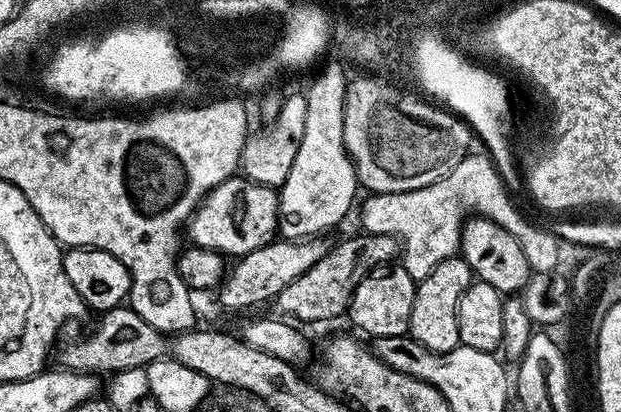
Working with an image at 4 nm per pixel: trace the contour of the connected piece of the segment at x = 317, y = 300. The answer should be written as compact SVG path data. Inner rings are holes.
M360 233L345 239L342 243L333 243L329 251L303 277L295 277L283 293L279 293L275 300L282 316L296 321L298 324L325 323L328 319L337 319L346 314L353 290L377 267L392 264L399 255L399 244L395 237L390 235L370 235ZM290 315L290 316L289 316ZM298 319L298 320L297 320Z

